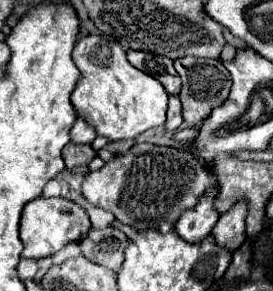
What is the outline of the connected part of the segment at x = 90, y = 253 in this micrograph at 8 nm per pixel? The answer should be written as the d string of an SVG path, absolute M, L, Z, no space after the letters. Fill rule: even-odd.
M107 226L103 230L93 228L79 240L79 248L85 258L111 268L113 272L121 270L123 250L127 248L127 244L129 238L113 226Z

